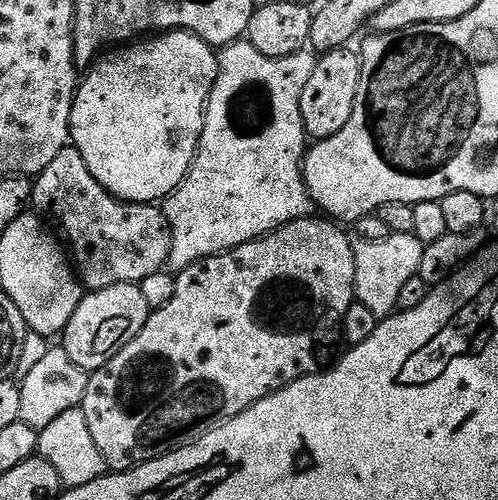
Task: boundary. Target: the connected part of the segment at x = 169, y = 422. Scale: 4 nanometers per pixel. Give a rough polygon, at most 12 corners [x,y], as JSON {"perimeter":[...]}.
{"perimeter":[[308,217],[175,275],[82,409],[112,472],[336,362],[355,243]]}

